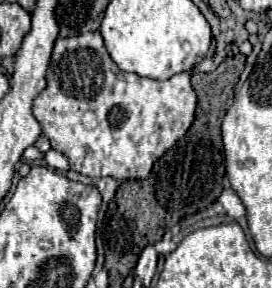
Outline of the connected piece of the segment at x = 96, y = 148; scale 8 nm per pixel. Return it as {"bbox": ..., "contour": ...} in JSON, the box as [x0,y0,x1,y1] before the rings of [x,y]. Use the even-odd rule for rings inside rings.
{"bbox":[32,31,196,181],"contour":[[[100,31],[76,37],[60,37],[54,45],[46,81],[46,89],[34,99],[32,113],[52,149],[60,151],[74,171],[88,177],[114,177],[118,181],[146,179],[156,159],[160,159],[160,155],[164,155],[178,139],[182,139],[194,121],[196,93],[190,85],[190,73],[180,73],[166,81],[124,73],[114,67]]]}

